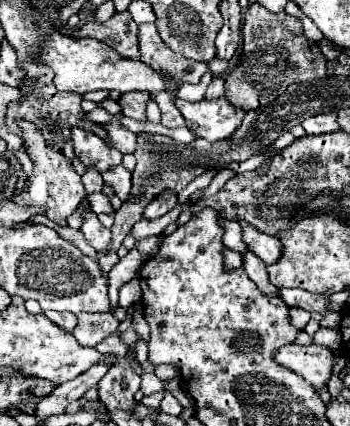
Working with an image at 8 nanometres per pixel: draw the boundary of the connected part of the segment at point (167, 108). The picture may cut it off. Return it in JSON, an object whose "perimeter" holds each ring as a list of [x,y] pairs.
{"perimeter":[[[160,91],[158,95],[150,95],[150,97],[158,103],[158,107],[160,107],[160,111],[162,111],[162,125],[164,125],[164,127],[168,127],[168,129],[186,127],[186,121],[184,121],[184,117],[182,117],[182,113],[180,113],[178,107],[170,101],[170,95],[168,95],[166,91]]]}

